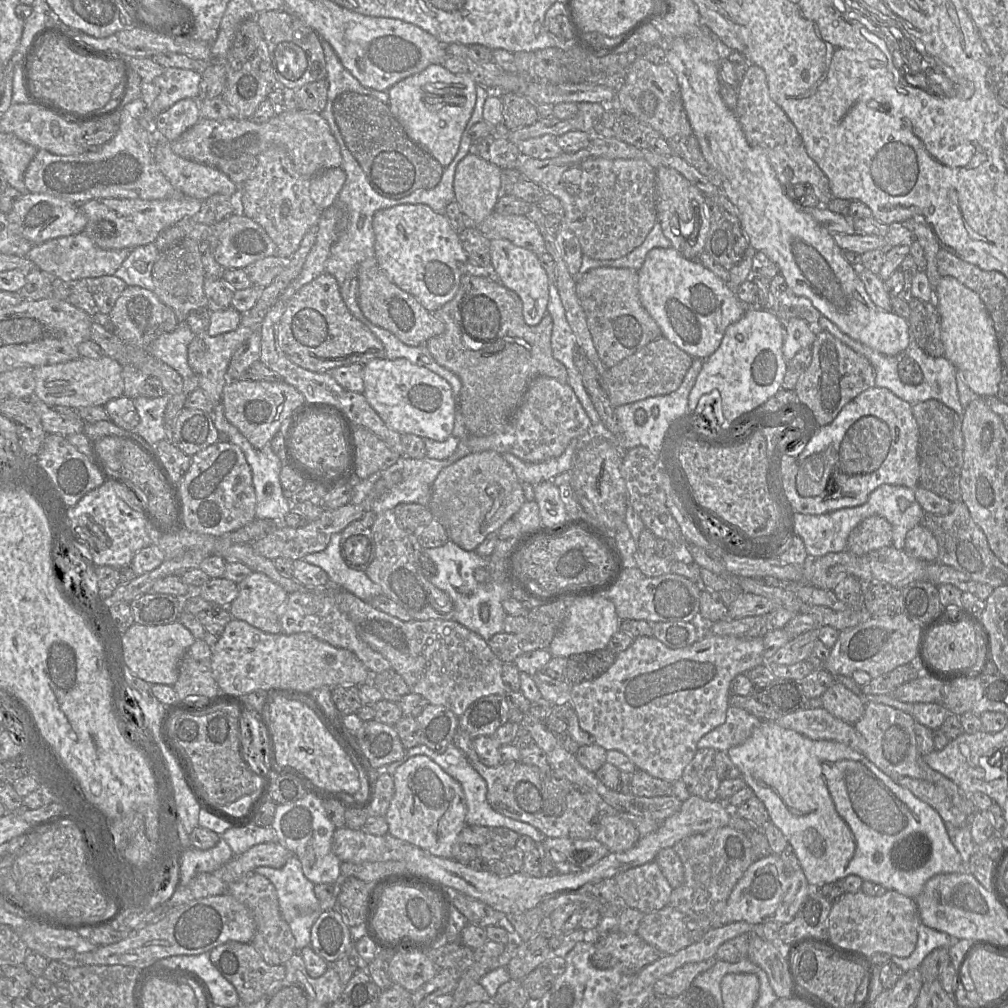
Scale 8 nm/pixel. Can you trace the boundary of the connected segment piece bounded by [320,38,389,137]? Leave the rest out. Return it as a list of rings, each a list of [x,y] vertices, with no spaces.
[[[321,38],[321,44],[324,51],[325,61],[326,61],[326,79],[329,82],[329,89],[328,89],[328,99],[326,107],[321,111],[322,117],[329,123],[331,132],[335,137],[333,129],[337,129],[337,124],[333,116],[333,101],[334,99],[341,94],[342,92],[350,91],[356,92],[363,95],[370,95],[384,104],[389,105],[389,95],[388,91],[379,91],[372,88],[367,88],[363,86],[341,63],[337,54],[335,53],[332,46],[327,42],[325,39]]]

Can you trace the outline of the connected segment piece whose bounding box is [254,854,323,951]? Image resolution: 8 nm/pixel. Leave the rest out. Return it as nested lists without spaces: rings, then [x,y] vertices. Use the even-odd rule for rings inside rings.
[[[292,854],[281,868],[260,866],[254,872],[267,878],[275,887],[280,912],[294,936],[296,950],[300,951],[310,946],[312,925],[323,911],[314,892],[315,885],[305,877],[302,864],[297,856]]]

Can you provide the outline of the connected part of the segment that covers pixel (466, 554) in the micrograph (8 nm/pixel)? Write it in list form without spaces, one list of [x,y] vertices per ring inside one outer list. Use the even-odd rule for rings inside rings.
[[[448,540],[443,546],[425,549],[425,553],[437,566],[437,573],[430,582],[446,592],[454,604],[453,620],[480,635],[487,642],[497,633],[504,631],[504,620],[507,616],[502,602],[511,597],[512,585],[504,580],[478,582],[474,577],[477,568],[488,568],[489,557],[481,557],[476,551],[467,551],[453,541]],[[482,605],[488,605],[489,618],[483,621],[480,615]]]

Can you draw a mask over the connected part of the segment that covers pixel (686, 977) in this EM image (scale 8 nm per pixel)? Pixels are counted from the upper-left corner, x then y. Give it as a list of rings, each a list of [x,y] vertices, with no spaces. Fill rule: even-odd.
[[[714,957],[701,962],[683,965],[671,974],[659,979],[654,985],[654,994],[667,997],[679,996],[692,986],[696,976],[710,969],[716,960],[717,958]]]

